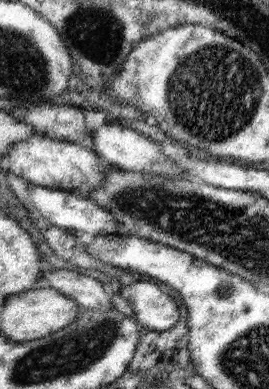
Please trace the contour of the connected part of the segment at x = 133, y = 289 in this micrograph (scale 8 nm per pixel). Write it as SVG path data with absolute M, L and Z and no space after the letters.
M145 280L130 281L130 283L122 281L118 293L132 306L135 321L141 323L146 331L166 331L178 321L180 316L178 303L168 293L161 291L157 284Z

